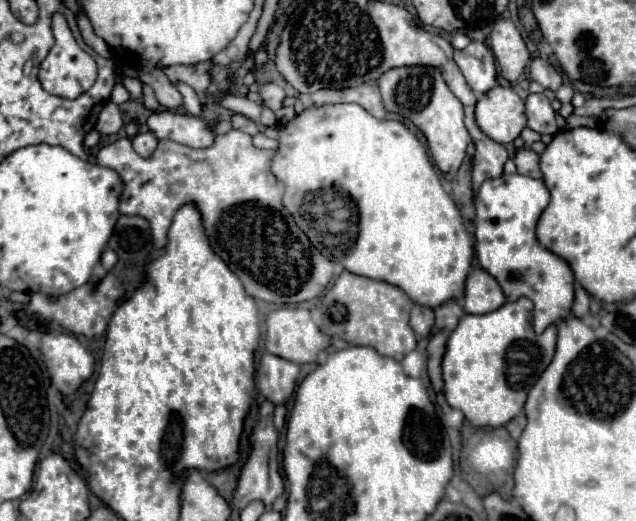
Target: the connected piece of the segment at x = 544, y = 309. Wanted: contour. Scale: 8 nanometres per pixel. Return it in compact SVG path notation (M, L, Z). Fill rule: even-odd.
M503 174L499 178L485 180L475 198L475 240L479 264L499 282L509 302L527 296L535 304L533 328L537 334L567 318L575 298L575 278L569 264L543 248L535 238L535 224L547 204L549 190L543 180L521 174Z

